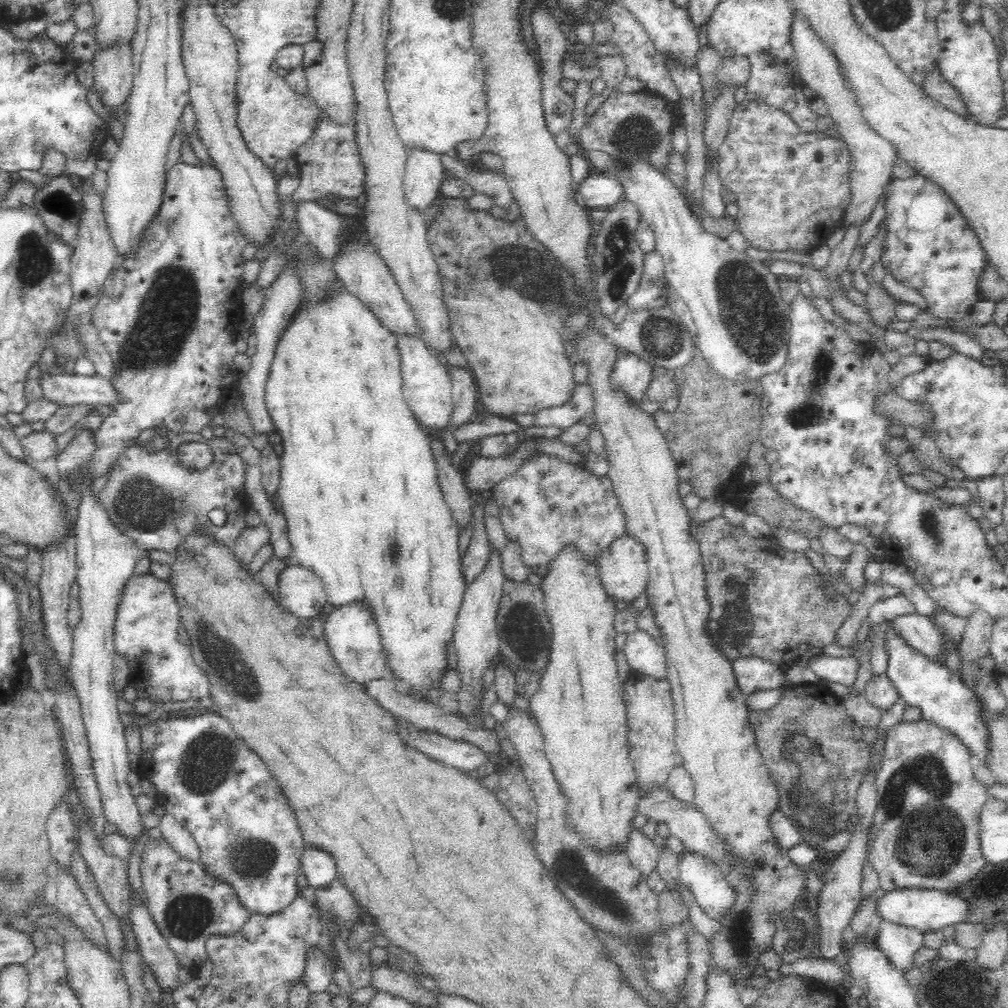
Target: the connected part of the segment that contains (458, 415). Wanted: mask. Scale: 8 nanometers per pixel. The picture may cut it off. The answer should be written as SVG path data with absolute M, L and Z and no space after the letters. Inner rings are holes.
M450 365L447 370L453 380L452 400L454 405L448 425L460 428L474 420L480 410L476 398L477 385L468 369Z

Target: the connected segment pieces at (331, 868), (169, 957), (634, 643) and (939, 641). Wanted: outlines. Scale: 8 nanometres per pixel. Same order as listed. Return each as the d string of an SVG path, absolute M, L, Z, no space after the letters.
M306 846L299 858L300 873L305 874L310 887L326 886L337 878L335 858L326 851Z
M132 900L132 931L136 934L140 956L149 966L160 988L179 994L178 971L181 968L166 939L149 913L147 905Z
M637 628L629 633L623 651L632 672L657 679L665 678L667 661L663 645L654 640L648 631Z
M916 611L901 614L891 620L890 627L912 649L932 661L937 661L944 652L947 641L929 616Z

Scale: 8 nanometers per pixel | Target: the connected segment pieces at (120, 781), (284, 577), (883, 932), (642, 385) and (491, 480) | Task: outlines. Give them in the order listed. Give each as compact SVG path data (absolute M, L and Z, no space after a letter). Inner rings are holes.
M92 489L82 494L80 515L76 524L76 578L80 587L81 620L72 632L73 648L69 666L70 678L80 699L82 718L92 759L91 769L100 793L102 812L107 823L116 826L131 846L142 838L144 816L138 810L132 785L128 782L130 761L124 735L125 724L118 711L117 691L113 683L113 661L116 650L113 643L114 613L123 585L132 578L136 560L142 556L132 538L124 535L108 517L92 495Z
M288 564L280 572L279 604L300 619L314 618L322 612L328 598L322 580L313 570Z
M882 919L878 925L877 943L888 959L904 972L914 970L912 955L922 947L923 932L912 926Z
M618 348L618 362L612 379L618 387L628 391L637 401L645 400L645 392L652 378L653 367L635 354Z
M532 441L522 442L512 455L484 458L481 454L469 457L464 464L465 487L470 493L491 490L502 478L513 473L522 460L526 460L538 448Z

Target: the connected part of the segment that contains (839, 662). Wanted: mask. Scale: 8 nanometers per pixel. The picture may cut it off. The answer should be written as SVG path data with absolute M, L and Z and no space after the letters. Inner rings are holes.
M827 656L817 657L808 665L821 682L827 684L835 682L852 687L858 672L858 660L854 656Z

